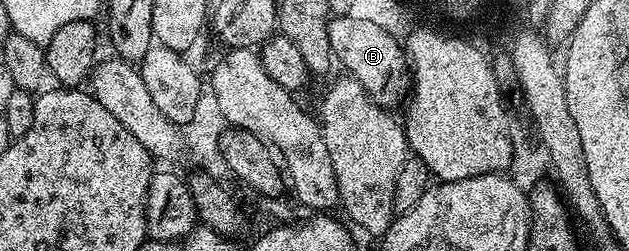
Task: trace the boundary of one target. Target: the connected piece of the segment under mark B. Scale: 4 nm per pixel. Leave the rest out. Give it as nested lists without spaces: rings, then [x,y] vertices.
[[[333,16],[328,22],[332,56],[344,64],[343,72],[352,77],[384,109],[395,110],[395,105],[403,106],[410,93],[412,75],[410,62],[403,44],[396,41],[390,32],[384,31],[369,20],[354,19],[349,16]]]

